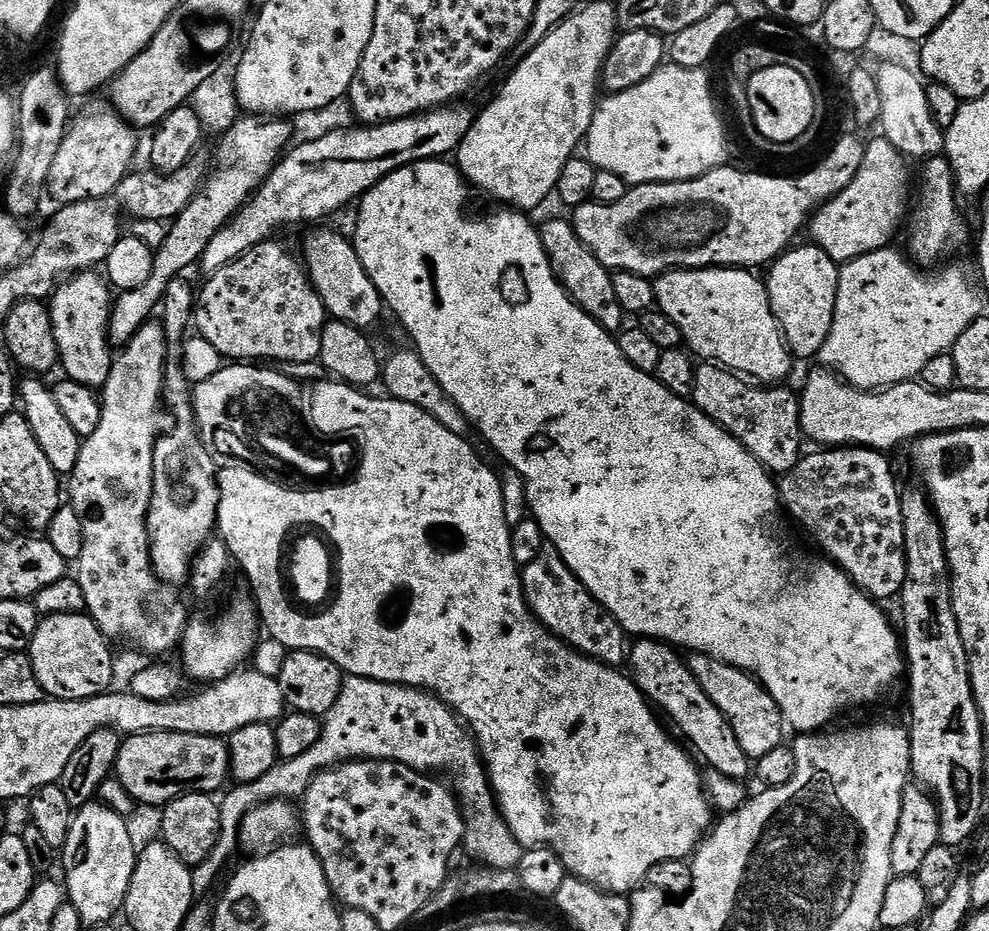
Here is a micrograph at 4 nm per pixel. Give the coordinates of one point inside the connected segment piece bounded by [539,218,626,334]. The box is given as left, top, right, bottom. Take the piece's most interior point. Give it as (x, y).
(590, 286)

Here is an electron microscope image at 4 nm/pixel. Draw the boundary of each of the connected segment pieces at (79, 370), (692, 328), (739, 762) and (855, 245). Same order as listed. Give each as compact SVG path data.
M89 270L65 280L50 297L50 311L63 375L88 388L100 390L106 378L110 378L110 366L114 359L113 349L108 349L108 323L112 317L114 296L105 277L96 275L100 274Z
M675 268L655 277L656 308L682 330L684 344L701 361L711 362L764 386L780 386L792 372L794 357L774 318L768 285L742 268Z
M637 639L631 645L626 664L627 667L632 667L630 678L640 693L661 713L664 711L672 719L671 727L676 727L688 739L687 747L701 761L704 759L711 771L731 780L747 781L747 776L750 776L750 761L742 746L738 746L738 738L734 738L730 722L726 722L726 718L722 718L722 710L718 710L718 706L714 706L714 702L706 698L706 690L698 686L698 678L690 674L687 659L673 645L666 644L663 640Z
M869 139L854 182L813 211L810 217L811 243L840 266L879 248L889 247L910 212L908 168L904 164L907 164L906 157L889 140Z

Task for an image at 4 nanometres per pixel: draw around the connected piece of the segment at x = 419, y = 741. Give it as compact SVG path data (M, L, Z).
M348 676L338 694L338 702L334 702L328 715L323 717L318 742L314 742L314 746L310 746L310 750L306 750L306 754L289 760L277 759L276 765L270 770L266 770L266 774L262 774L262 778L254 778L254 782L236 784L223 793L224 800L222 796L219 801L220 837L218 846L214 846L214 850L210 850L210 858L206 858L206 862L202 862L197 868L192 869L196 897L207 897L204 895L211 890L216 879L220 875L222 875L221 877L225 875L224 866L231 858L232 851L238 848L234 837L239 833L240 824L247 812L268 800L299 801L306 794L310 782L319 772L324 772L327 768L335 768L337 764L346 764L350 760L393 760L419 772L439 774L441 777L447 778L452 791L456 793L456 799L460 802L460 811L464 815L463 851L468 851L476 859L473 861L479 862L485 868L514 870L522 862L522 854L526 849L518 842L518 838L514 838L514 834L510 834L510 826L506 826L506 822L501 818L500 810L496 807L492 794L492 783L488 780L488 771L484 768L484 759L480 757L480 749L476 747L471 731L465 727L460 717L451 708L446 707L437 696L432 695L431 692L425 692L423 688L408 688L404 684L383 684L370 678Z

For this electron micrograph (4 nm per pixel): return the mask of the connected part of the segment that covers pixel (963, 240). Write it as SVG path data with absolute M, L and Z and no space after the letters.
M938 155L923 161L921 168L924 169L920 172L920 197L917 200L915 197L914 207L906 224L906 232L908 228L906 252L913 264L924 270L932 270L941 262L952 258L947 256L952 256L967 246L968 224L960 213L959 202L956 201L958 189L950 161L943 155Z

